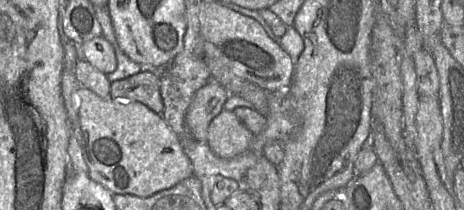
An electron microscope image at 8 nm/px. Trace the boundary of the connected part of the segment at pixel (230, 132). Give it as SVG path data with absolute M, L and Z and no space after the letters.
M223 109L211 122L207 143L222 158L233 158L252 146L254 134L233 111Z

